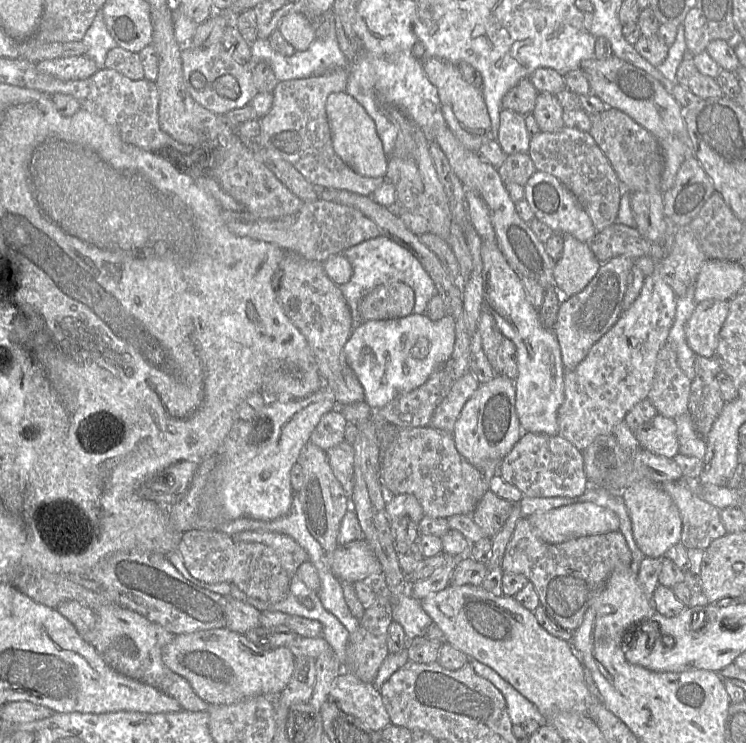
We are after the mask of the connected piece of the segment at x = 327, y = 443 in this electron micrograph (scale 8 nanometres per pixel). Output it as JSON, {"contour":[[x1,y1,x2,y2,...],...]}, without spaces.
{"contour":[[337,409,324,414,313,430,310,442,323,451,328,451,345,440,347,422]]}

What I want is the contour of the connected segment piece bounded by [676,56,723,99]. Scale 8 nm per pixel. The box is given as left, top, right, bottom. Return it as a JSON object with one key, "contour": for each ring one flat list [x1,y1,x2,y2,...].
{"contour":[[693,57,681,62,676,73,676,82,701,99,723,97,716,80,701,74,693,62]]}

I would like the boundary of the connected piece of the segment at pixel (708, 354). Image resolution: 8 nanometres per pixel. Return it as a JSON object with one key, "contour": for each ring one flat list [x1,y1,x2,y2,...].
{"contour":[[705,300,696,308,685,325,685,337,691,350,700,357,713,358,716,355,719,334,729,312,729,301]]}

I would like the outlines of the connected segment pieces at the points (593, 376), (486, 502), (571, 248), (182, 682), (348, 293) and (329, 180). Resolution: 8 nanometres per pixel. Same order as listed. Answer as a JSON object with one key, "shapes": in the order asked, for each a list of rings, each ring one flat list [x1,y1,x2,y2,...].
{"shapes":[[[655,262,655,269,645,277,640,294,631,307,621,313,613,327,592,346,587,356,573,370,564,372,564,401,557,413,558,435,581,452,598,436,612,434,615,427,625,420,626,414,648,398,655,376,657,355,667,343,675,320,678,298,659,274,658,263]],[[487,491,477,503,471,517,486,537,492,538,504,526,513,510,514,504]],[[564,234,563,252,555,262,554,279,558,291,569,298,581,292,597,274,601,262,588,244]],[[106,604,95,612,93,629,83,639,90,643,105,663,116,672,150,685,171,696,189,712,205,712,210,704,202,700,188,681,171,671,162,660,162,648,170,643,175,635,165,630,137,612,117,604]],[[380,235,365,240,345,250,343,255,350,262,353,274,349,282,339,286,339,288,349,307,353,330,364,322,358,314,358,305,361,299,379,285,400,281,409,286,414,292,413,313,415,314,424,314,429,301,438,293,433,280,417,257,409,249,399,245,387,236]],[[349,66,320,76,278,82,273,91,272,108,260,119,261,130,257,142,292,164,317,188,345,189,370,196,384,182,385,177,362,176,342,161,333,149,325,110,329,94,345,91,348,75]]]}

